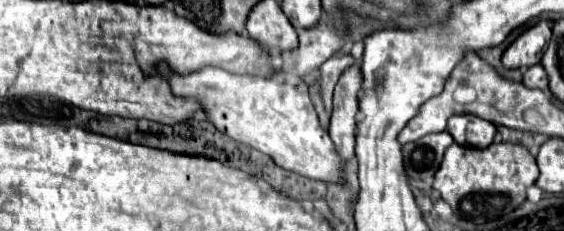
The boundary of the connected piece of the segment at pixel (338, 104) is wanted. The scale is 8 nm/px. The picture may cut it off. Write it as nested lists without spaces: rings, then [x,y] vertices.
[[[359,65],[347,67],[335,85],[333,113],[329,125],[329,137],[337,147],[343,163],[355,155],[355,127],[357,127],[357,97],[361,91],[363,75]]]

